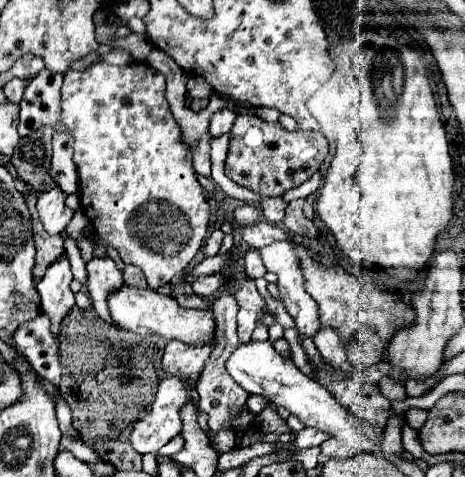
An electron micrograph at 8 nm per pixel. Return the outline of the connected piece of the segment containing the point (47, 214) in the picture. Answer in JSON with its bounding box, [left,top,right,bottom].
[37,186,73,234]

